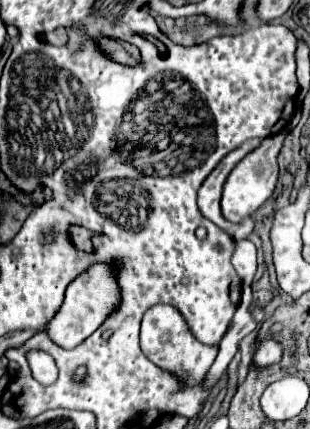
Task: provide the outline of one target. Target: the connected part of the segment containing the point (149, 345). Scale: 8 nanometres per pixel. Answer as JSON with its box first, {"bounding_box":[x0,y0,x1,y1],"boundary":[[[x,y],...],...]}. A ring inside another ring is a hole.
{"bounding_box":[140,306,220,386],"boundary":[[[154,306],[144,314],[140,346],[142,346],[142,352],[154,364],[158,364],[164,370],[172,372],[174,376],[178,376],[180,382],[184,382],[182,386],[198,386],[198,382],[202,382],[202,378],[208,374],[208,370],[214,364],[218,350],[220,350],[218,344],[208,346],[208,344],[198,342],[192,336],[192,332],[188,330],[184,318],[178,316],[178,310],[174,310],[172,306]]]}

